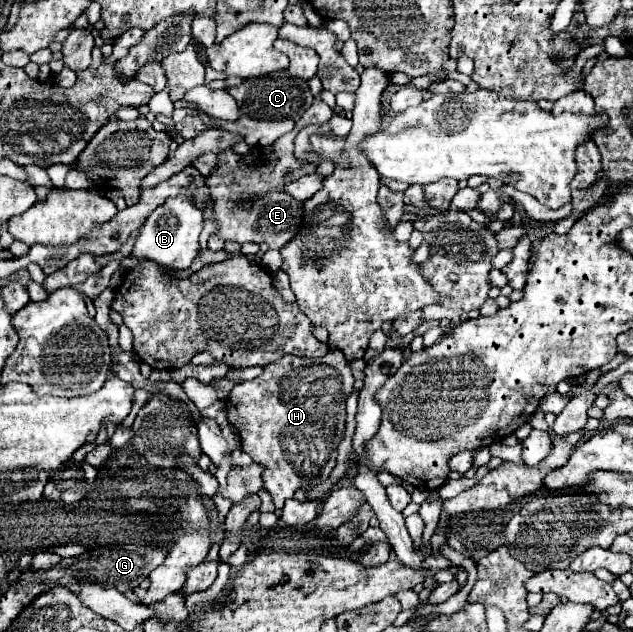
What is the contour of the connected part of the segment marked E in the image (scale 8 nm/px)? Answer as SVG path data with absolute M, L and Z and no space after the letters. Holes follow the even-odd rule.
M315 97L313 105L295 123L295 129L291 133L279 137L273 145L253 147L247 155L237 155L235 151L223 151L217 155L219 157L217 171L213 175L205 177L211 197L217 201L217 205L213 207L215 221L219 223L215 235L219 235L223 241L267 243L269 249L281 249L281 245L287 245L289 239L293 239L293 235L297 233L297 229L301 227L301 221L303 221L301 203L295 201L291 195L281 193L277 187L315 171L317 163L303 163L303 161L295 159L293 139L303 127L327 123L331 119L331 115L333 115L333 111L319 97ZM247 195L255 197L251 209L247 211L247 209L235 207L235 201L241 197L247 197Z

